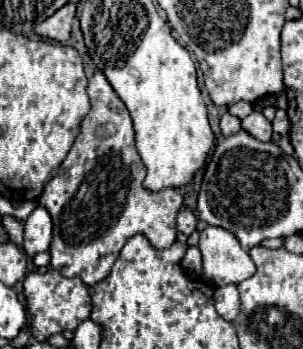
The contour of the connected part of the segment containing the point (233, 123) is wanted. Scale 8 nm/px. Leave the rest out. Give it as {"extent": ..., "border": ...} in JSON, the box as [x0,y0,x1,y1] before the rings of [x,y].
{"extent":[220,112,242,136],"border":[[[230,112],[222,114],[222,118],[220,118],[220,130],[222,130],[224,136],[232,136],[232,134],[236,134],[240,128],[242,128],[242,126],[240,126],[240,118],[232,116]]]}

